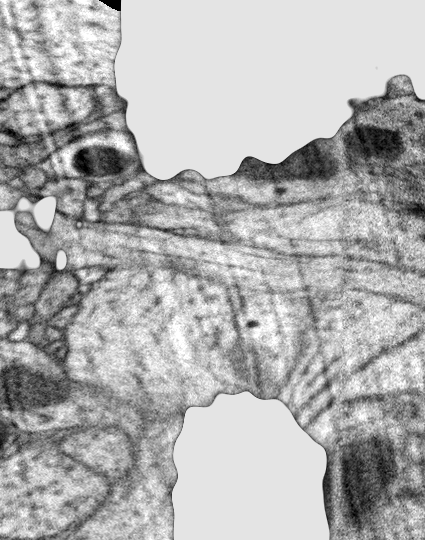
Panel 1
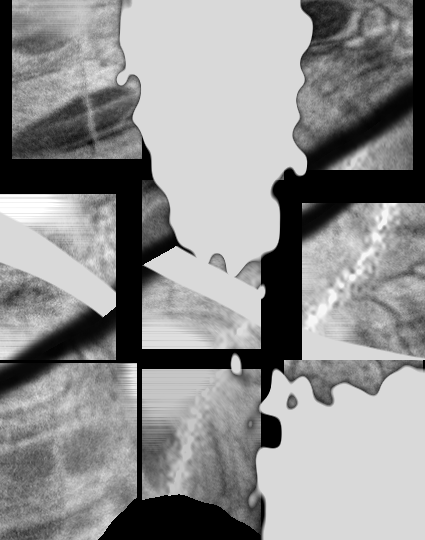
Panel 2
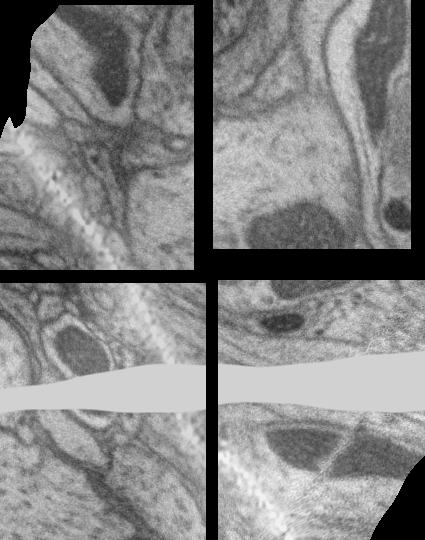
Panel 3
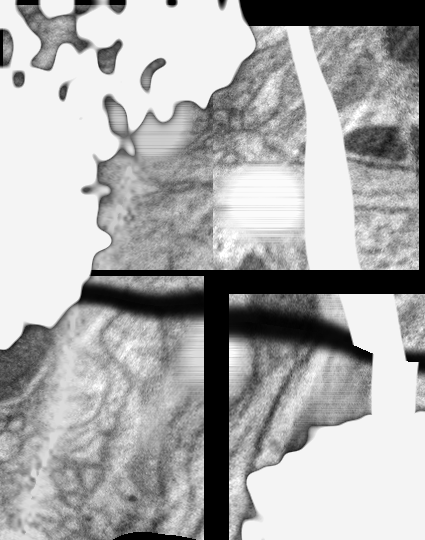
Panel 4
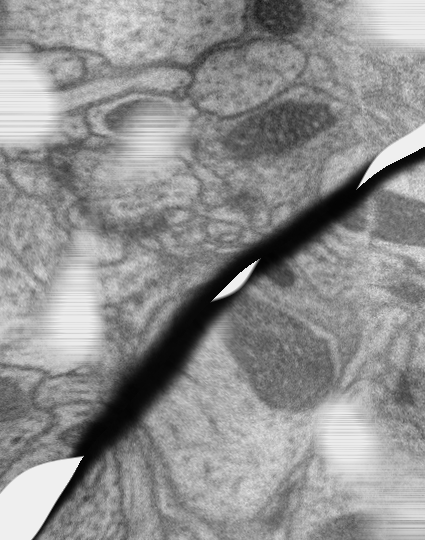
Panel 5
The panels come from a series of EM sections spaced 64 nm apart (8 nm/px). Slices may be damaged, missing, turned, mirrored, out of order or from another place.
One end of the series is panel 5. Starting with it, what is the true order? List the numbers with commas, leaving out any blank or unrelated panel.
5, 2, 3, 4, 1

